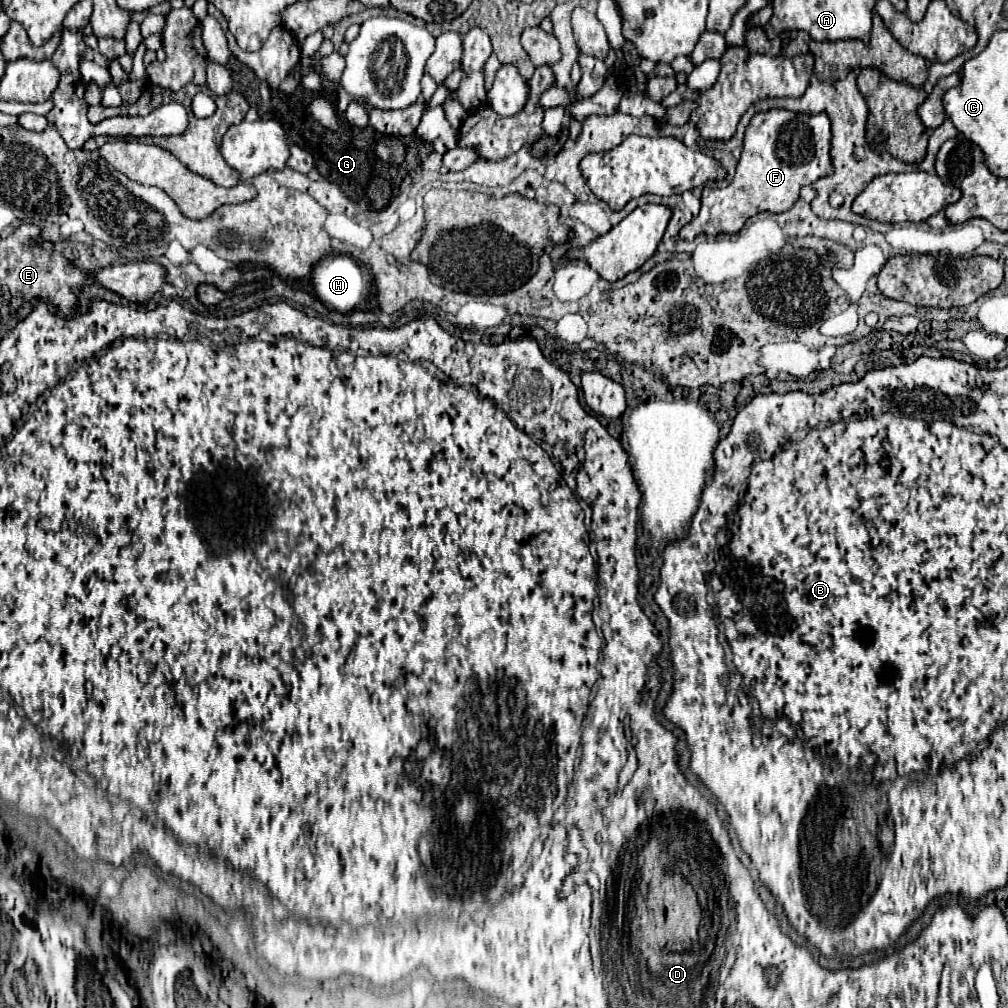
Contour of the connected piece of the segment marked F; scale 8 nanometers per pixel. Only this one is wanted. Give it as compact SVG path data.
M769 109L765 113L757 113L745 131L745 143L743 153L737 163L737 173L733 181L724 189L704 187L701 197L701 211L699 215L687 223L681 229L681 237L687 241L693 241L697 235L705 233L709 237L715 237L719 233L737 233L743 223L757 215L759 211L771 211L771 213L783 213L793 207L793 203L799 199L799 191L805 185L815 183L817 179L833 173L833 161L831 161L831 119L827 113L795 113L787 109Z

